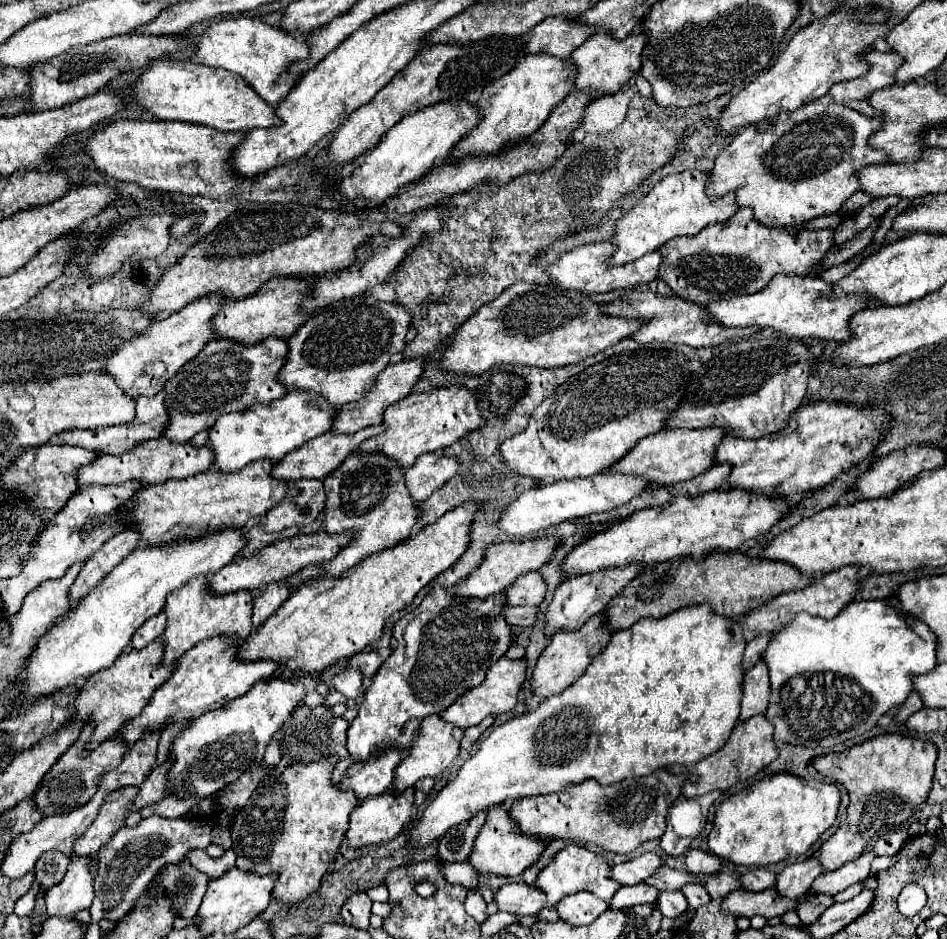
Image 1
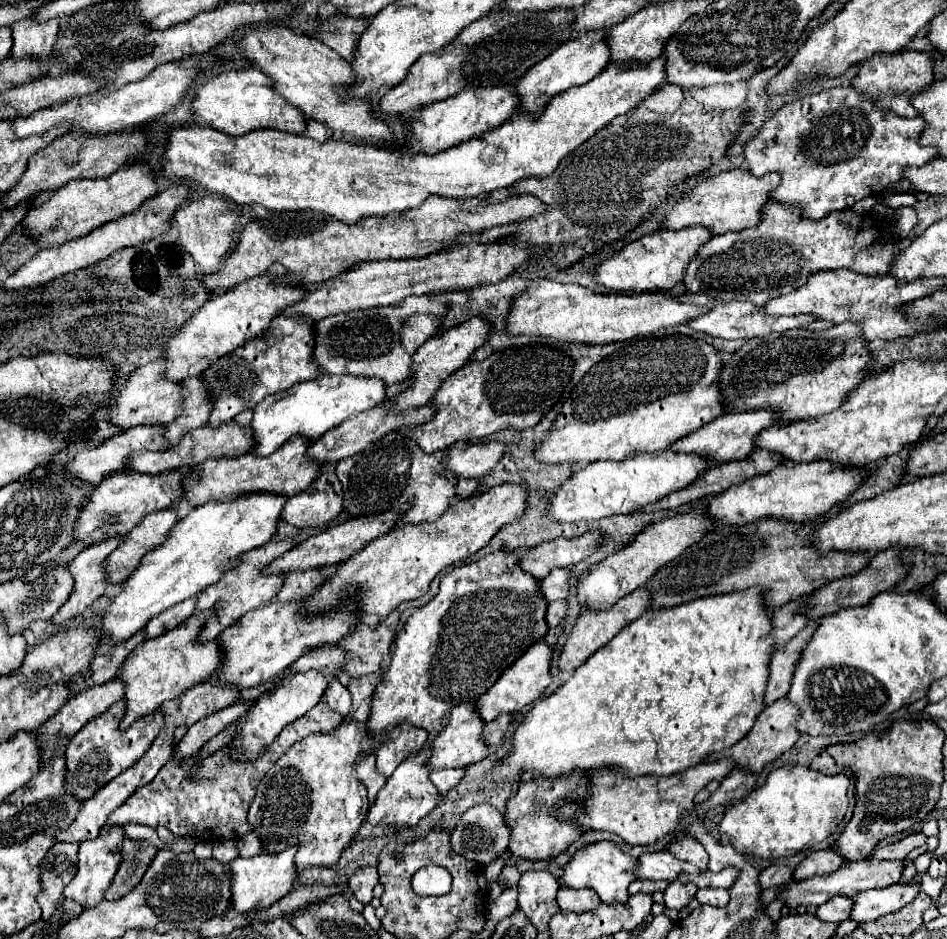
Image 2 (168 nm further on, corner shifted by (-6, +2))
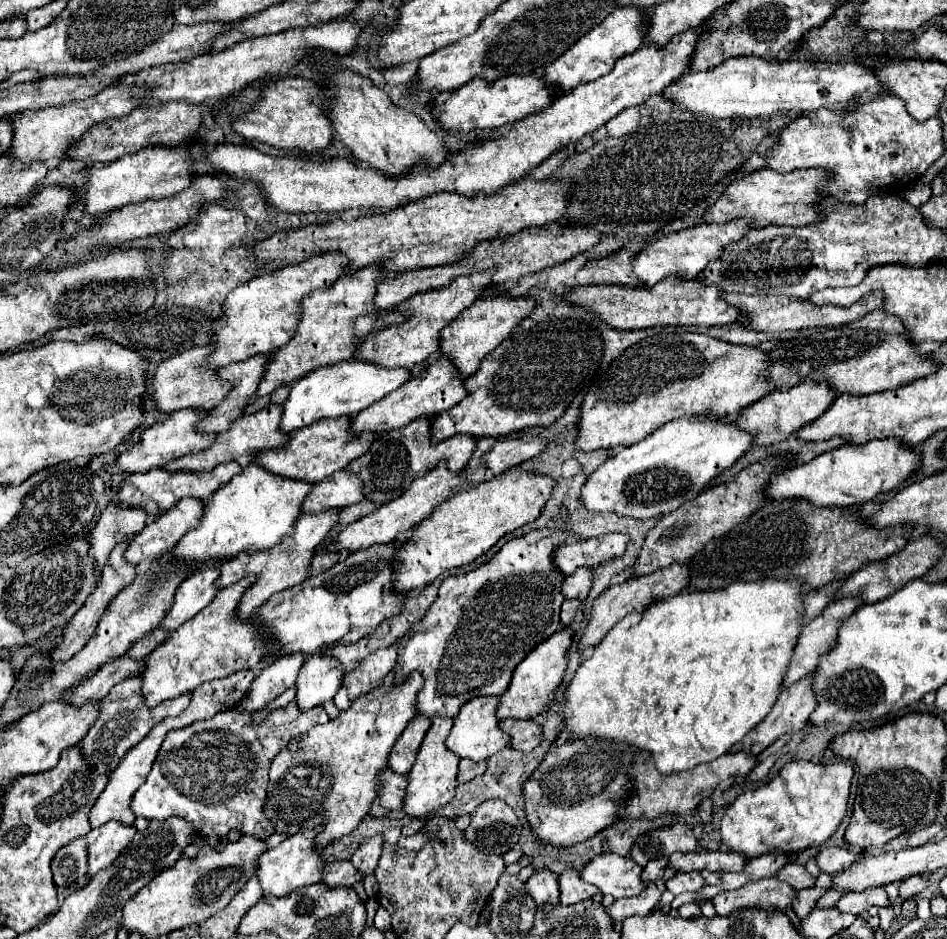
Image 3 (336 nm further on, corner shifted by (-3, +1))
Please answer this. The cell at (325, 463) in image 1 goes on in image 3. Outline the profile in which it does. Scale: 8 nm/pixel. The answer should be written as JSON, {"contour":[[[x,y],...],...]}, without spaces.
{"contour":[[[440,357],[434,365],[428,367],[428,371],[420,373],[418,377],[412,377],[408,383],[404,383],[402,387],[392,391],[392,395],[386,395],[384,399],[372,403],[372,407],[366,407],[358,415],[354,415],[350,419],[350,431],[354,435],[358,435],[358,433],[366,433],[366,431],[386,433],[386,431],[392,431],[392,429],[400,429],[400,427],[412,423],[414,419],[434,417],[434,415],[440,415],[440,413],[448,411],[450,407],[460,403],[464,399],[464,395],[466,395],[464,381],[458,377],[450,359]]]}

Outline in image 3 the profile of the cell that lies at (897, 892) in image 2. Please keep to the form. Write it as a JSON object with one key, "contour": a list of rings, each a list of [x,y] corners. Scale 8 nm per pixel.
{"contour":[[[915,875],[904,879],[898,883],[898,891],[900,891],[900,897],[902,901],[908,901],[912,895],[918,895],[922,892],[922,889],[927,886],[927,882],[924,881],[924,877]]]}

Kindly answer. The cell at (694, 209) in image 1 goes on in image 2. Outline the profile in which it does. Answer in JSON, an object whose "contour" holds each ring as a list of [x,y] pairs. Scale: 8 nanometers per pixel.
{"contour":[[[729,170],[721,172],[713,178],[703,180],[697,184],[697,188],[687,194],[679,204],[665,216],[665,228],[667,230],[683,230],[689,226],[705,226],[711,228],[713,234],[725,234],[725,232],[739,232],[751,226],[757,226],[763,220],[763,206],[769,202],[773,190],[779,184],[779,174],[765,174],[763,178],[757,178],[753,174],[747,174],[745,170]]]}

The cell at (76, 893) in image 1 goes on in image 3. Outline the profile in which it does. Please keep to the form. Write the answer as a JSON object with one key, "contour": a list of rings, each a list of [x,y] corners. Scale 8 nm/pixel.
{"contour":[[[108,821],[106,825],[92,829],[86,835],[88,841],[88,877],[94,877],[104,867],[120,855],[120,851],[132,841],[136,833],[134,827],[124,827],[122,823]]]}

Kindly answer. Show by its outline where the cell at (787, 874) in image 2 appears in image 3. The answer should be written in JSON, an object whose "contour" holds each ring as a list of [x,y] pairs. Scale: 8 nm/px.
{"contour":[[[786,863],[778,873],[776,873],[778,881],[788,883],[794,889],[806,889],[806,887],[814,887],[814,877],[798,863]]]}

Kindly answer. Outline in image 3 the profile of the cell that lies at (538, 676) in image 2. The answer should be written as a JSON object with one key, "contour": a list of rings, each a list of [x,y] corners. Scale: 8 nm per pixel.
{"contour":[[[562,629],[556,635],[548,637],[544,643],[540,643],[540,647],[530,651],[530,655],[512,673],[512,681],[510,681],[508,689],[504,691],[504,695],[500,695],[500,703],[496,707],[498,719],[508,719],[508,717],[532,719],[534,715],[538,715],[546,709],[546,703],[550,701],[552,693],[556,691],[556,687],[560,685],[560,681],[564,677],[566,651],[568,651],[570,643],[572,643],[572,631]]]}

